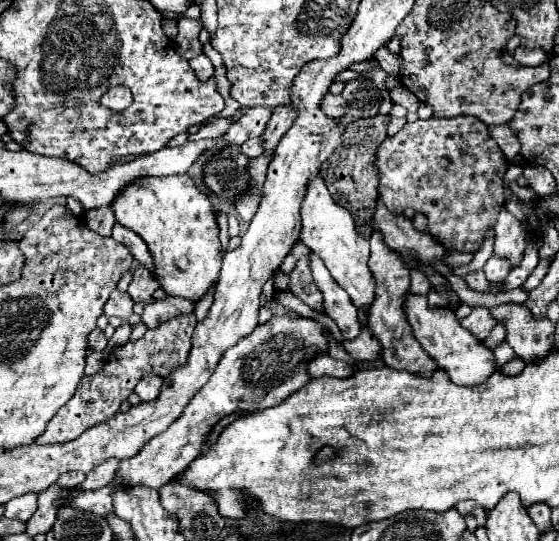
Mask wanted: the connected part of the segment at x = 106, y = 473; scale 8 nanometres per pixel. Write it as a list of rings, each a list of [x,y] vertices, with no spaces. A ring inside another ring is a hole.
[[[110,459],[110,463],[102,463],[102,465],[94,467],[94,471],[90,471],[86,475],[86,479],[80,483],[80,489],[94,491],[94,489],[106,487],[108,483],[114,481],[118,467],[120,467],[120,461],[118,459]]]

